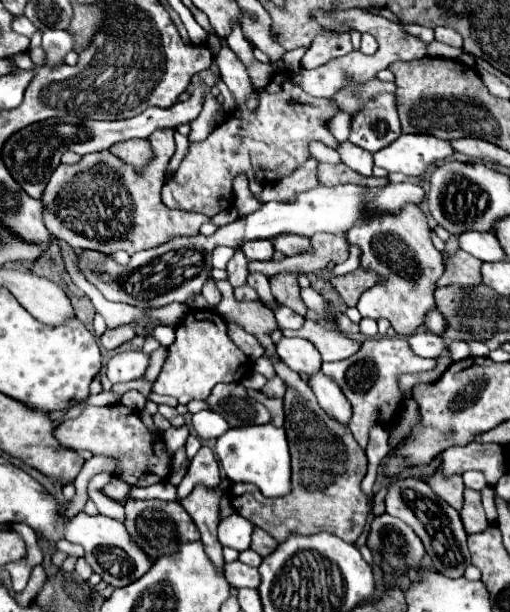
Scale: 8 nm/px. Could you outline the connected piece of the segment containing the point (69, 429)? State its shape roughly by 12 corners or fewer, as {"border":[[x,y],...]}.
{"border":[[125,405],[87,407],[55,437],[121,463],[119,477],[165,481],[171,455]]}

